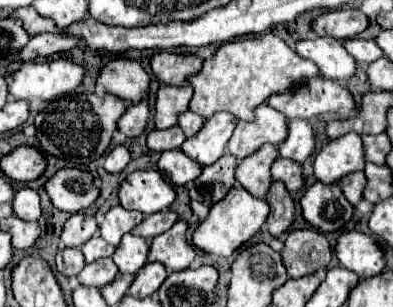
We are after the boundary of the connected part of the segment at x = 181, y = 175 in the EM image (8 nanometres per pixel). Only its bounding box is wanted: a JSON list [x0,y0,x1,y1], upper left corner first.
[157,149,203,185]

